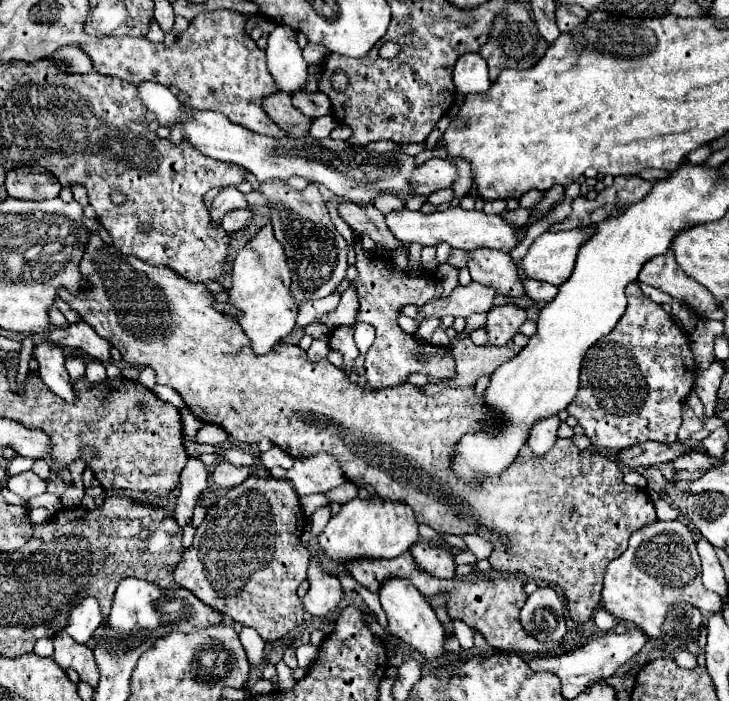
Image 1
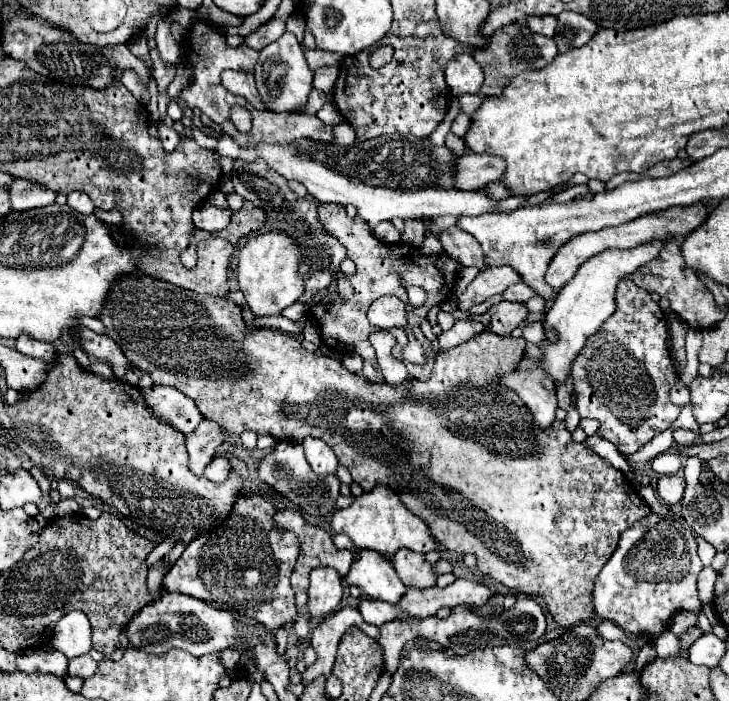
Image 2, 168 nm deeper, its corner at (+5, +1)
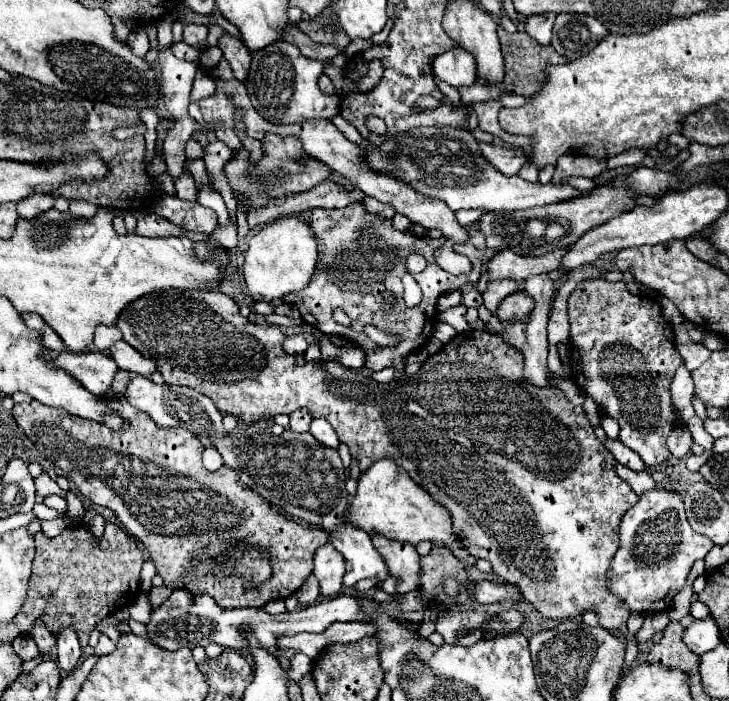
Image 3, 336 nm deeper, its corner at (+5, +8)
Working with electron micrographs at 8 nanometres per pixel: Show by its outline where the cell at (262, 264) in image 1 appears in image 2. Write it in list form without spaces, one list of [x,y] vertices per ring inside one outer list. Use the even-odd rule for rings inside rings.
[[[263,232],[263,234],[255,234],[247,240],[247,244],[239,250],[237,282],[239,282],[239,290],[243,292],[247,304],[251,304],[251,312],[255,318],[279,316],[289,304],[293,304],[303,294],[303,280],[297,274],[297,270],[299,270],[299,248],[283,232]]]

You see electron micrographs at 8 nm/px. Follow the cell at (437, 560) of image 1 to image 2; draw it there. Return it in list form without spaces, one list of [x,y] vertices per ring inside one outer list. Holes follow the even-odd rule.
[[[401,548],[393,556],[391,562],[393,562],[393,568],[397,570],[397,574],[405,586],[429,588],[429,586],[435,586],[435,582],[437,582],[437,574],[435,574],[433,566],[425,560],[423,554]]]

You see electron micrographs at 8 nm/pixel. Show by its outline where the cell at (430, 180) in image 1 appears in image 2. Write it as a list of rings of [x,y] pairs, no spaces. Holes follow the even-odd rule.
[[[463,154],[455,160],[455,186],[459,190],[477,190],[485,184],[497,182],[505,172],[505,162],[487,154]]]

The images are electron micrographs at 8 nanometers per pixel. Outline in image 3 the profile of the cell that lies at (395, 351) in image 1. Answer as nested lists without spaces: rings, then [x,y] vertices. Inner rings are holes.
[[[351,203],[343,209],[313,209],[311,227],[319,241],[317,269],[313,273],[311,283],[303,291],[295,291],[283,297],[283,303],[295,305],[301,313],[301,319],[317,327],[319,331],[353,339],[357,345],[365,347],[367,349],[365,367],[371,371],[381,371],[385,367],[403,369],[407,357],[419,351],[433,335],[433,327],[437,321],[437,309],[435,309],[437,297],[447,291],[461,289],[465,283],[477,283],[483,271],[481,261],[495,253],[493,249],[487,249],[485,235],[483,231],[479,231],[479,223],[467,225],[467,231],[471,231],[471,239],[467,239],[467,243],[457,243],[455,251],[467,255],[473,263],[473,269],[467,275],[455,277],[443,271],[433,257],[433,251],[445,241],[443,237],[431,239],[431,237],[418,237],[409,231],[397,231],[393,229],[391,219],[381,219],[377,215],[367,213],[363,203]],[[411,253],[419,253],[427,259],[425,271],[415,275],[415,281],[423,289],[423,301],[417,307],[407,307],[403,303],[401,277],[407,271],[405,259]],[[379,289],[389,291],[393,299],[389,303],[383,301],[383,293],[379,293]],[[335,309],[345,311],[345,315],[351,319],[349,327],[343,327],[333,321]],[[365,325],[375,325],[383,333],[397,333],[401,341],[393,347],[379,347],[367,335],[363,335]]]

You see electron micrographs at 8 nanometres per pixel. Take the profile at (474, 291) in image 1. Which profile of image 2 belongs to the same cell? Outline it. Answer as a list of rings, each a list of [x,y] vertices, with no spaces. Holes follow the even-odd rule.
[[[495,266],[495,268],[487,268],[483,272],[479,272],[473,282],[467,286],[465,292],[461,294],[451,294],[451,300],[455,302],[455,306],[469,314],[469,310],[485,300],[489,300],[495,294],[503,294],[503,290],[515,282],[519,282],[519,274],[515,274],[515,270],[511,266]]]

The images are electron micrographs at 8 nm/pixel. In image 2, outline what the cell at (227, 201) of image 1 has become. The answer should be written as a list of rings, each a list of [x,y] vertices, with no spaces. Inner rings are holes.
[[[203,204],[203,206],[195,208],[193,222],[197,228],[209,230],[209,232],[219,232],[229,224],[231,212],[233,212],[231,208],[219,208],[213,204]]]

